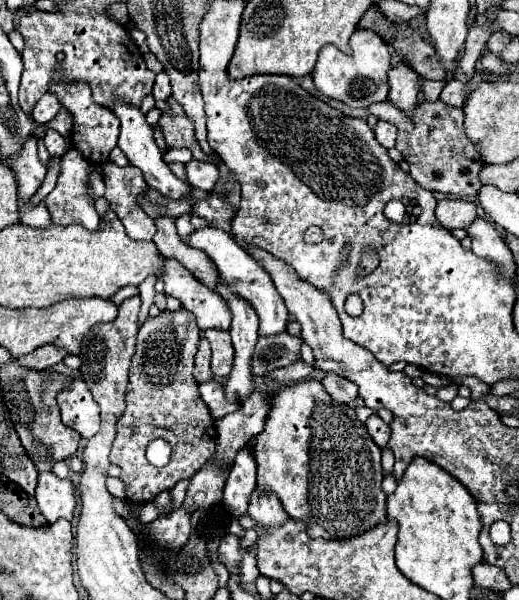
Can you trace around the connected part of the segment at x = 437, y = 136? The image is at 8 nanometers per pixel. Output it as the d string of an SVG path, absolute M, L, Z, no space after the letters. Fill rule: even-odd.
M379 102L369 106L369 114L379 116L381 120L387 120L397 126L398 134L395 147L407 164L411 166L411 178L431 192L447 192L455 196L475 196L481 190L479 172L485 166L481 160L481 154L477 146L465 136L463 132L463 112L459 108L451 108L437 102L421 102L415 110L413 118L403 116L393 104Z

